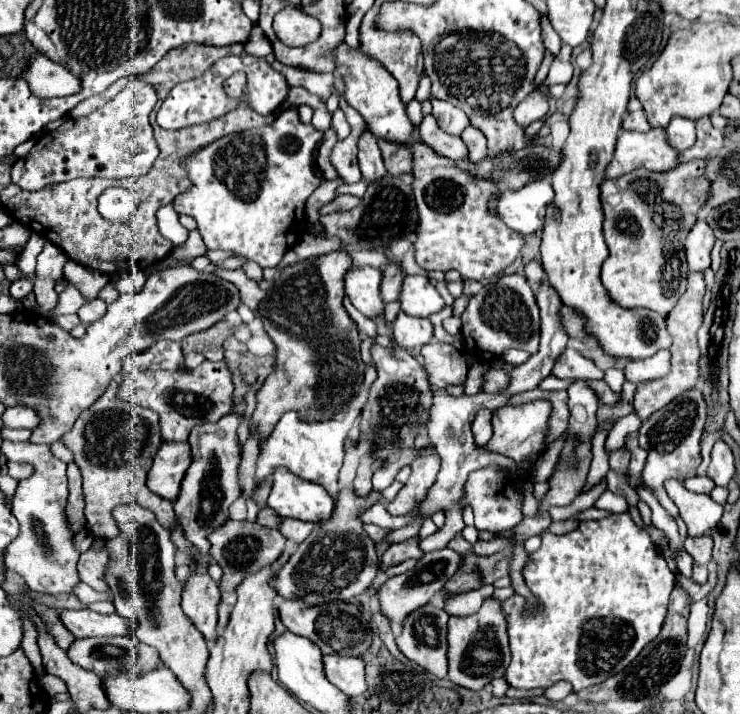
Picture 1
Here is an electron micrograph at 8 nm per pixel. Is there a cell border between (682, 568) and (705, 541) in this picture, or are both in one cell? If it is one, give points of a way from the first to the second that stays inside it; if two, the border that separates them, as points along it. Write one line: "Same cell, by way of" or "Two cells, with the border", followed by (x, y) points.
Two cells, with the border (683, 548), (694, 559), (694, 568), (692, 570), (692, 576), (690, 579)

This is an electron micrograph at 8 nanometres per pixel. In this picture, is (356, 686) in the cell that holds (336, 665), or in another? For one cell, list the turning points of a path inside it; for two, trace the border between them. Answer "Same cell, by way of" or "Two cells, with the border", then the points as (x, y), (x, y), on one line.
Same cell, by way of (349, 677)

